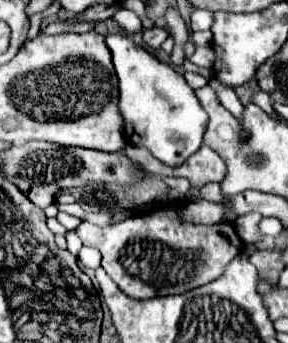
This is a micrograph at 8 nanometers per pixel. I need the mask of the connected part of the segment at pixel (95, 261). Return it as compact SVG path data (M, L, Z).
M84 246L84 248L80 250L78 258L82 260L84 266L88 266L88 268L96 268L96 266L100 266L100 258L102 258L102 254L100 254L96 248L88 248L88 246Z

